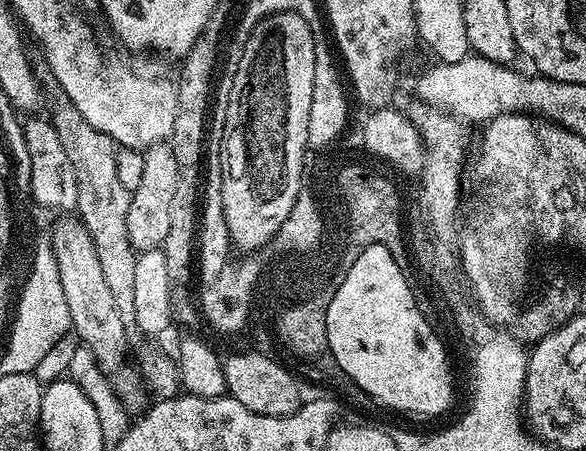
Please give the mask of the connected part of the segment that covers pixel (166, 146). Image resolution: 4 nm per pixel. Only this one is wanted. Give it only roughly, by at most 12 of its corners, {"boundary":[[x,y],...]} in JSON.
{"boundary":[[169,142],[144,152],[130,192],[128,241],[161,248],[180,186]]}

